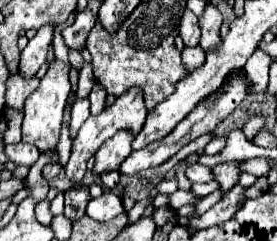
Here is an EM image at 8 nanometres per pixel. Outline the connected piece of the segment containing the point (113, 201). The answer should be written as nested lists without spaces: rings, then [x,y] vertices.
[[[103,192],[99,198],[93,198],[89,204],[87,204],[87,216],[91,216],[93,220],[111,220],[119,214],[123,214],[125,208],[123,208],[123,202],[117,194],[113,192]]]

